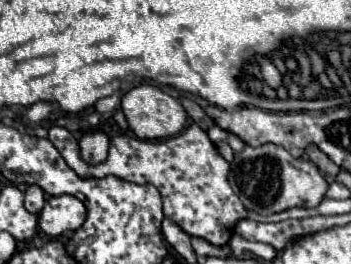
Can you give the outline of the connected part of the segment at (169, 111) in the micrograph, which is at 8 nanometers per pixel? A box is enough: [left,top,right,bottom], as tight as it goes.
[121,85,187,139]

